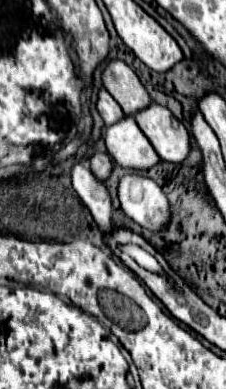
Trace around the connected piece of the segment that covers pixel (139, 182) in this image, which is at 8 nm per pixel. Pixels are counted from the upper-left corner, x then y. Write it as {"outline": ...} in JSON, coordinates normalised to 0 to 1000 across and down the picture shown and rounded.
{"outline":[[[611,445],[549,450],[522,476],[522,506],[549,548],[628,589],[717,594],[752,573],[752,522],[726,491]]]}

